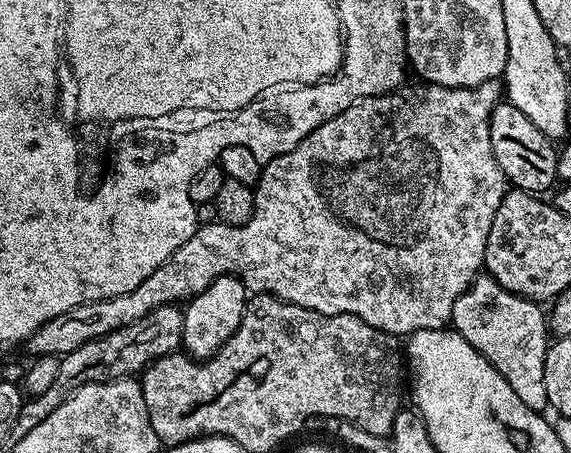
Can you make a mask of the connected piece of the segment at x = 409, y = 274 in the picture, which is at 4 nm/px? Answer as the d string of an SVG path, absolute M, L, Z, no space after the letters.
M499 79L487 80L472 89L476 91L474 94L474 116L344 116L338 114L334 118L330 118L330 122L322 122L322 126L318 126L306 138L302 138L302 142L298 142L298 146L294 146L294 150L290 150L286 154L282 154L278 158L274 158L269 164L263 165L260 169L260 182L255 185L254 191L256 194L256 205L252 211L252 216L245 224L201 224L197 227L196 232L186 241L182 242L182 246L178 246L178 250L174 250L174 254L170 254L170 258L158 270L154 270L154 274L150 274L150 278L146 278L146 282L142 282L142 286L134 286L134 290L130 290L126 294L118 294L112 300L91 300L88 304L80 304L77 308L71 308L69 312L58 314L54 318L50 318L43 324L33 336L29 336L26 341L26 347L32 351L33 357L38 356L54 356L62 357L70 354L70 350L78 350L78 346L86 346L86 342L94 342L94 338L102 338L106 334L110 334L114 330L122 330L122 326L130 326L137 324L142 318L146 318L146 314L150 314L152 310L158 310L158 306L166 306L167 304L179 305L181 302L187 302L196 296L202 290L206 290L206 286L210 286L210 282L214 282L219 276L239 276L240 281L244 283L245 289L252 294L263 294L265 296L277 296L280 300L285 300L291 304L297 304L303 308L314 310L318 314L326 314L333 316L334 314L350 314L362 318L362 322L366 322L372 328L377 328L383 332L389 332L391 336L397 338L407 338L413 332L418 330L434 330L435 328L448 328L452 311L454 310L454 302L458 302L458 298L465 290L476 281L477 276L481 275L484 267L484 251L486 250L486 238L490 234L490 222L494 222L494 214L498 210L498 202L502 202L504 193L506 191L506 181L502 170L498 166L498 158L494 158L494 150L490 146L490 118L492 111L495 110L496 105L502 100L502 84Z

